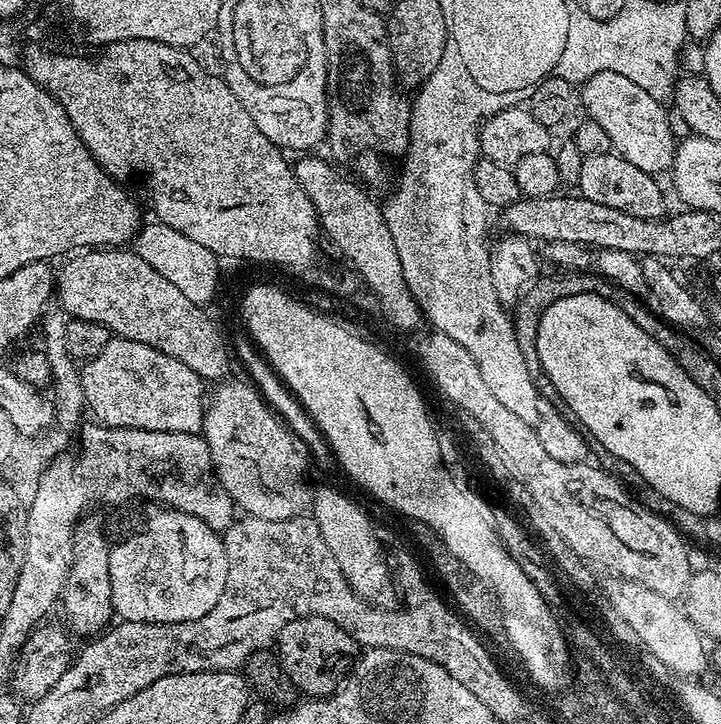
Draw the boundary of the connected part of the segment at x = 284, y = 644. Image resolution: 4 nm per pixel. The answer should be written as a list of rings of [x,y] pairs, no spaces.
[[[303,616],[286,622],[278,637],[280,665],[305,697],[329,696],[340,686],[341,680],[352,671],[358,659],[358,645],[338,622],[321,616]]]

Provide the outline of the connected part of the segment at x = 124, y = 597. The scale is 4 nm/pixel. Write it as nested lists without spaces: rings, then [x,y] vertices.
[[[163,506],[153,507],[151,511],[154,519],[148,527],[148,537],[142,541],[143,547],[148,548],[148,564],[129,562],[126,567],[118,568],[112,562],[109,566],[109,574],[112,576],[110,591],[113,594],[113,613],[121,621],[151,624],[190,622],[194,618],[202,618],[202,614],[210,614],[210,610],[218,606],[218,598],[222,598],[222,590],[226,586],[228,563],[221,533],[206,526],[197,516],[188,516],[184,512]]]

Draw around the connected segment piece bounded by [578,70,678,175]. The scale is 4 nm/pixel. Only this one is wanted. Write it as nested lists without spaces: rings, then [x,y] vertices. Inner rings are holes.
[[[602,70],[583,81],[578,93],[587,119],[598,122],[610,134],[612,149],[617,155],[652,175],[665,173],[671,167],[678,142],[661,101],[630,78],[614,74],[614,70]]]

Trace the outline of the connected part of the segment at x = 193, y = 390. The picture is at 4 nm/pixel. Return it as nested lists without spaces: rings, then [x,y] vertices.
[[[109,339],[108,345],[82,368],[86,408],[99,423],[108,428],[141,428],[159,432],[199,433],[204,426],[206,394],[205,381],[189,366],[143,342]]]

